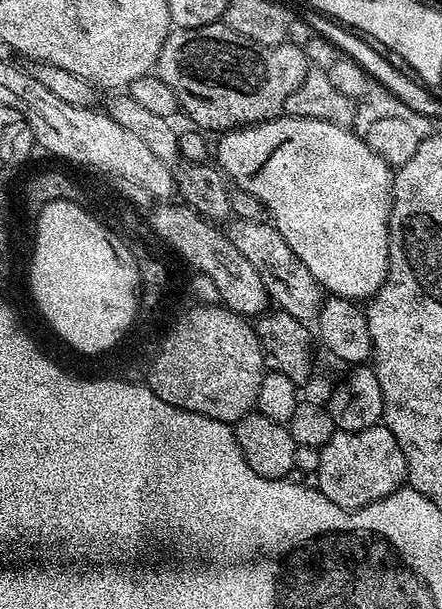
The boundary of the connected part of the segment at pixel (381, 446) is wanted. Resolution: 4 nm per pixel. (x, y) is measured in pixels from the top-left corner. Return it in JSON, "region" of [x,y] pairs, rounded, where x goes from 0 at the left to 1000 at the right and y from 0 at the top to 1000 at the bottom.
{"region":[[[867,695],[801,711],[756,709],[724,741],[713,796],[733,816],[749,819],[749,826],[787,831],[792,826],[855,823],[910,801],[907,736],[894,727],[894,714],[885,714]]]}

